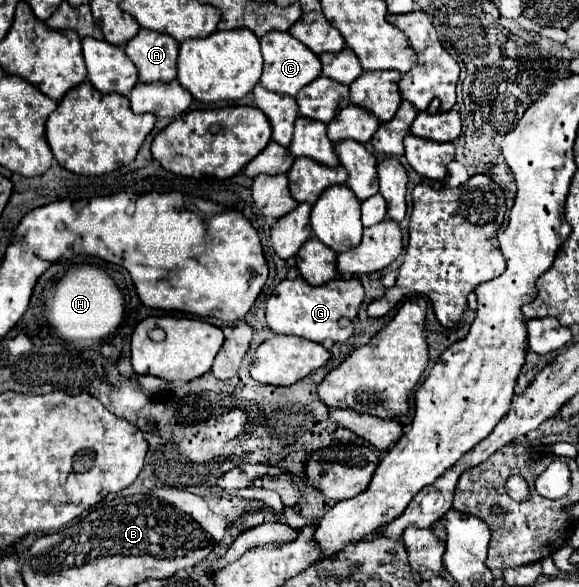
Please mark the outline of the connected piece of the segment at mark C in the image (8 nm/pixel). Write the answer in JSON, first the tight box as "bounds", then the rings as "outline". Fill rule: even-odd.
{"bounds":[261,31,321,95],"outline":[[[271,31],[271,35],[263,35],[261,39],[261,53],[265,59],[263,75],[261,75],[261,85],[267,91],[273,93],[285,93],[285,95],[297,95],[299,89],[309,85],[313,79],[321,75],[321,63],[315,53],[311,53],[303,43],[299,43],[293,35],[289,33],[279,33]]]}

